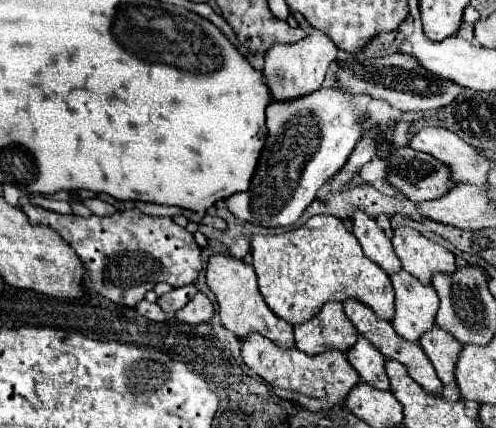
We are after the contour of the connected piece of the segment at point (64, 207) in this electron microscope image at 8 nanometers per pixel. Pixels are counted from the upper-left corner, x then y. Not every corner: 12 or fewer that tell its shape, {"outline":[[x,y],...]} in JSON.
{"outline":[[32,196],[32,204],[58,214],[72,214],[70,202]]}

